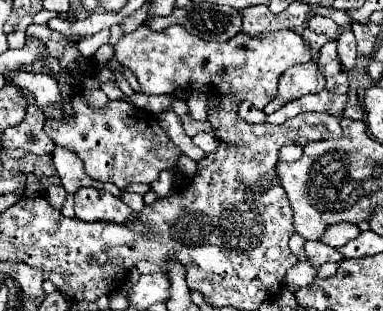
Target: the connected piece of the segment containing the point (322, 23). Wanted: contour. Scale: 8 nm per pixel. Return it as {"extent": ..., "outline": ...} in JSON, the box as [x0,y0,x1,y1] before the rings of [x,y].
{"extent":[308,16,338,40],"outline":[[[312,16],[308,20],[308,28],[312,32],[318,32],[318,34],[326,34],[328,38],[336,40],[338,38],[338,26],[330,20],[330,18],[324,18],[324,16]]]}

